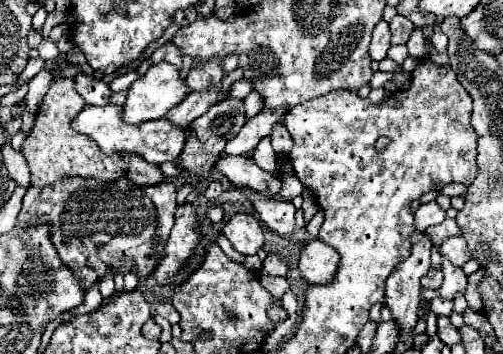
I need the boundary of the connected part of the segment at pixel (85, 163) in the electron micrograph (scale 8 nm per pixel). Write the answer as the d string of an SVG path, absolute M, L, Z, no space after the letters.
M55 68L51 74L53 74L53 80L37 110L35 126L21 146L21 154L25 156L31 168L33 186L43 188L63 176L83 176L83 178L95 178L99 182L115 182L119 178L127 178L137 186L155 186L165 180L163 172L155 164L141 160L139 156L105 156L97 148L97 144L93 144L93 140L89 140L87 136L81 136L79 132L69 130L69 120L77 116L77 112L85 106L85 102L73 90L73 78L61 76L59 68Z

